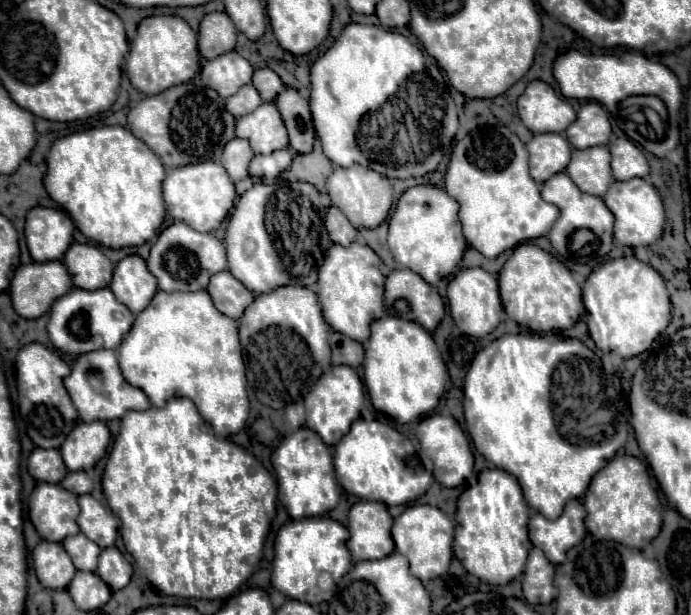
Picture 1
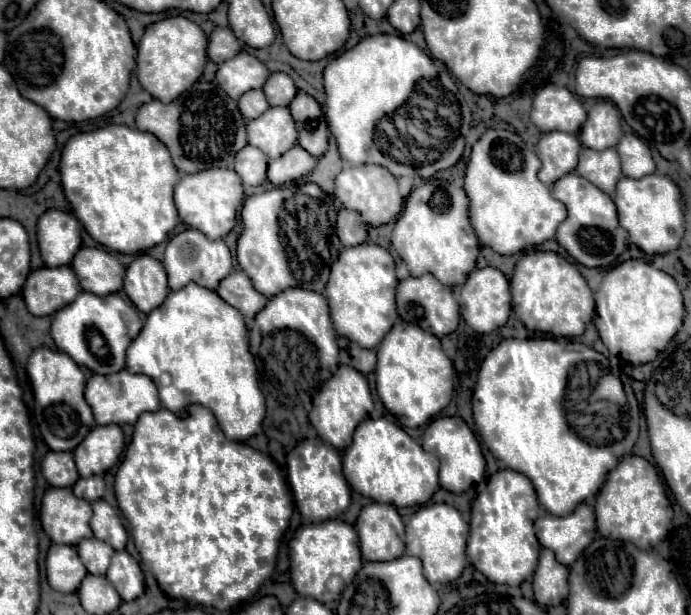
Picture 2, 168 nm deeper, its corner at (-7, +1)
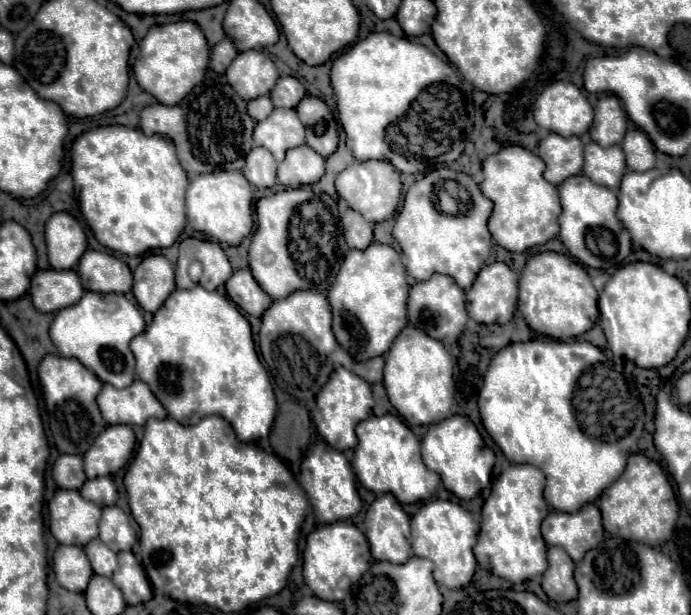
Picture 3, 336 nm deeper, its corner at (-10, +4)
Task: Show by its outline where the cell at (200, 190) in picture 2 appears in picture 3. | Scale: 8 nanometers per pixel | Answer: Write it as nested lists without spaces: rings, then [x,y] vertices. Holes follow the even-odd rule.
[[[216,171],[212,175],[196,175],[186,189],[186,219],[210,241],[222,245],[240,245],[252,233],[252,213],[252,187],[240,171]]]

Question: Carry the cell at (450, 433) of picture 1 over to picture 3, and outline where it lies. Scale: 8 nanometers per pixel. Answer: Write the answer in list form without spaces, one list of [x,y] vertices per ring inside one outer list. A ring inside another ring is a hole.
[[[452,415],[432,427],[428,427],[422,441],[424,465],[442,477],[442,483],[458,499],[474,499],[484,487],[490,485],[490,473],[496,463],[494,451],[484,443],[480,431],[466,415]]]

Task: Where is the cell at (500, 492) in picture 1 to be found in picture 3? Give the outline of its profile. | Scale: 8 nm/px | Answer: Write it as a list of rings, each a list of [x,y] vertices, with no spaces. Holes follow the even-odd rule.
[[[510,465],[494,481],[492,493],[482,507],[482,527],[474,547],[480,567],[512,583],[524,583],[546,571],[548,547],[540,535],[540,525],[548,515],[548,505],[542,497],[544,483],[544,473],[532,465]]]

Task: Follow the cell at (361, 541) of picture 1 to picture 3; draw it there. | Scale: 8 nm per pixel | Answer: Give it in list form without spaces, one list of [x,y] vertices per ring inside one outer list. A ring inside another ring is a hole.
[[[380,495],[368,509],[364,519],[364,533],[368,535],[372,557],[376,561],[406,563],[412,557],[410,539],[402,531],[404,511],[394,495]]]

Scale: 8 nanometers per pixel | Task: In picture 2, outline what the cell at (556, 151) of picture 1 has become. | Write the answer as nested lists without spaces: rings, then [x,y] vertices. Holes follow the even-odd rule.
[[[549,132],[543,134],[535,146],[535,154],[541,160],[539,180],[547,186],[557,182],[557,178],[573,172],[577,168],[581,144],[575,134],[565,132]]]

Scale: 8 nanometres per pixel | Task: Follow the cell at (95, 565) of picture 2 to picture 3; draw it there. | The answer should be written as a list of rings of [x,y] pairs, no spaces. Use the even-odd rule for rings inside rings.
[[[92,539],[92,543],[88,543],[88,547],[84,547],[84,551],[86,551],[96,575],[112,577],[112,573],[118,567],[118,561],[116,561],[116,553],[108,545],[104,545],[100,539]]]

